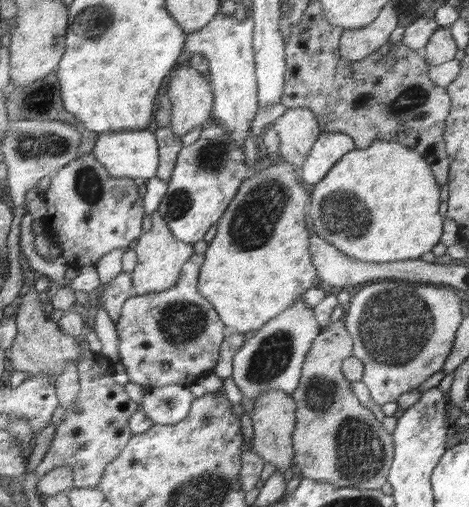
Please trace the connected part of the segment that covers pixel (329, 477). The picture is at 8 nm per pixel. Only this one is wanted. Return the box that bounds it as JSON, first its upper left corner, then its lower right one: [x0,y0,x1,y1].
[291,320,394,489]

